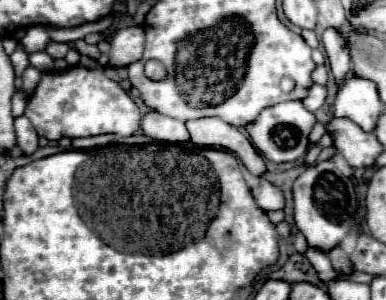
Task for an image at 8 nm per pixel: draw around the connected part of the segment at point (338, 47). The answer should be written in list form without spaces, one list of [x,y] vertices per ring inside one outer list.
[[[327,29],[321,37],[321,43],[325,47],[325,53],[327,53],[327,59],[329,59],[329,67],[335,75],[335,83],[337,87],[341,87],[345,83],[345,75],[351,71],[351,61],[347,61],[347,43],[345,39],[333,31],[333,29]]]

